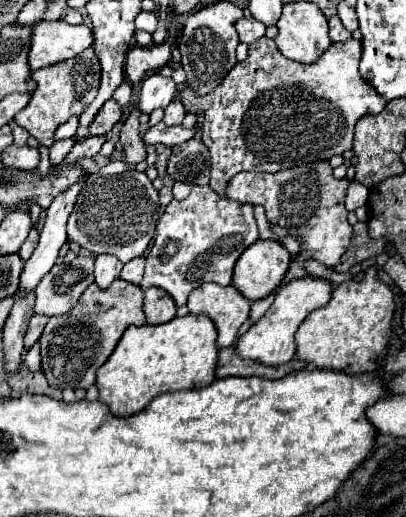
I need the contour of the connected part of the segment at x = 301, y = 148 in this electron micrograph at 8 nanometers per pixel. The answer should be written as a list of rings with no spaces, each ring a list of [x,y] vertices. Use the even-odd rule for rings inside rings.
[[[262,37],[250,45],[246,61],[238,63],[224,81],[210,95],[194,95],[188,87],[180,91],[180,101],[186,111],[198,115],[202,113],[202,143],[208,147],[212,165],[210,165],[210,187],[224,195],[228,181],[242,171],[268,171],[276,173],[294,165],[312,163],[330,159],[332,155],[342,155],[352,147],[354,125],[360,117],[368,113],[380,113],[386,107],[386,99],[366,83],[358,71],[362,53],[362,43],[350,39],[346,43],[332,43],[324,55],[312,63],[302,65],[298,61],[286,59],[274,39]]]

